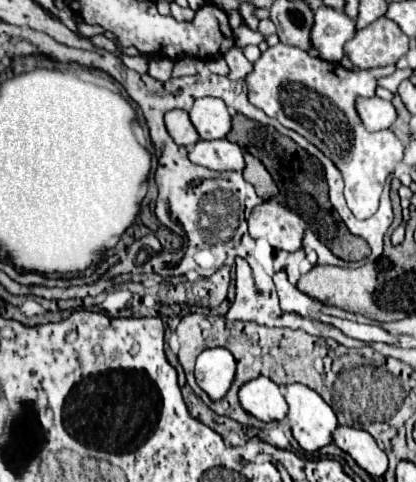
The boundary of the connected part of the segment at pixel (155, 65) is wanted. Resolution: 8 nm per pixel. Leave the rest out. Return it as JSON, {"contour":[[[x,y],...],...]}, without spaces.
{"contour":[[[151,58],[149,62],[149,74],[161,82],[167,82],[173,72],[173,62],[167,58]]]}

